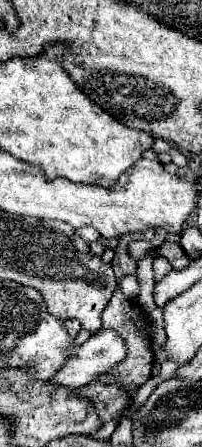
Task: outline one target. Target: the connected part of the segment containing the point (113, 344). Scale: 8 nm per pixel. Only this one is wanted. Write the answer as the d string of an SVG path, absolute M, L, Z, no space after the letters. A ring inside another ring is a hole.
M98 330L74 354L62 364L62 368L52 376L54 386L64 386L76 390L90 384L96 376L114 368L126 356L126 344L114 330Z

